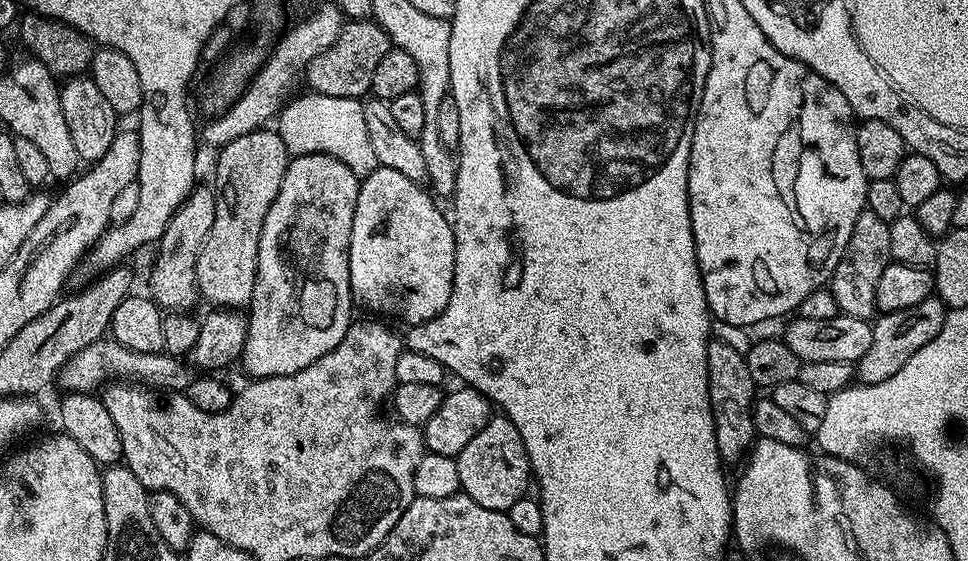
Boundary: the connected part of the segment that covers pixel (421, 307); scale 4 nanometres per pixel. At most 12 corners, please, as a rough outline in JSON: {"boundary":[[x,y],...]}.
{"boundary":[[361,179],[352,298],[405,325],[452,293],[456,233],[423,183]]}

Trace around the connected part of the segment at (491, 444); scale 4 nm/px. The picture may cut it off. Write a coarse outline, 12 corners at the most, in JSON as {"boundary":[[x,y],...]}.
{"boundary":[[503,414],[456,457],[460,492],[507,512],[530,488],[522,434]]}

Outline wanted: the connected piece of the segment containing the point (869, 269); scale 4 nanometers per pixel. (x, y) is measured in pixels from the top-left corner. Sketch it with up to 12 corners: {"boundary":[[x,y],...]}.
{"boundary":[[865,210],[832,271],[841,313],[871,321],[892,260],[889,221]]}

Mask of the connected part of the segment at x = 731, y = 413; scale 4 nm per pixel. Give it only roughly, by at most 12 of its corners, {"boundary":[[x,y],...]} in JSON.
{"boundary":[[709,339],[708,393],[725,465],[757,439],[744,352]]}

